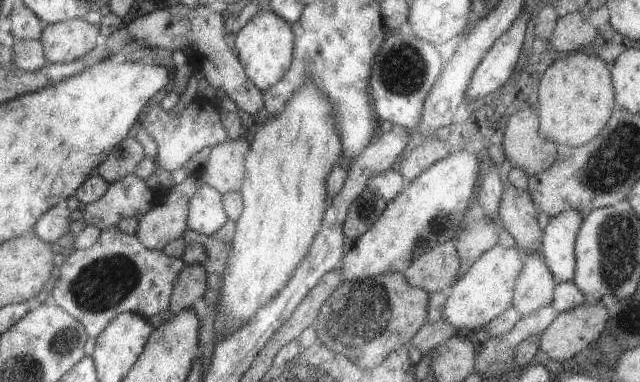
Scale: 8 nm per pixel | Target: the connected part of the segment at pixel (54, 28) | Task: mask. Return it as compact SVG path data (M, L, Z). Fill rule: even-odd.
M84 18L48 23L39 40L47 63L64 64L84 56L98 45L100 26Z

